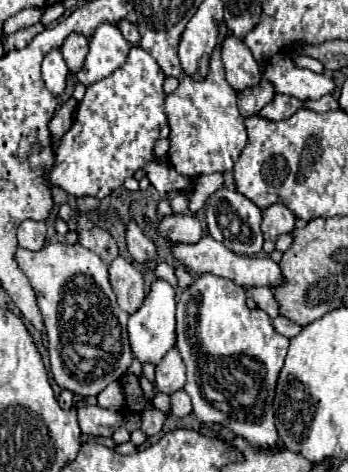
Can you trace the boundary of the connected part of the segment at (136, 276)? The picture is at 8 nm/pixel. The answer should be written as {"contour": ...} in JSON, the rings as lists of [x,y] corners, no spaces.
{"contour":[[[118,256],[108,266],[108,278],[118,298],[118,306],[128,314],[136,312],[146,296],[142,274],[132,266],[132,262]]]}

